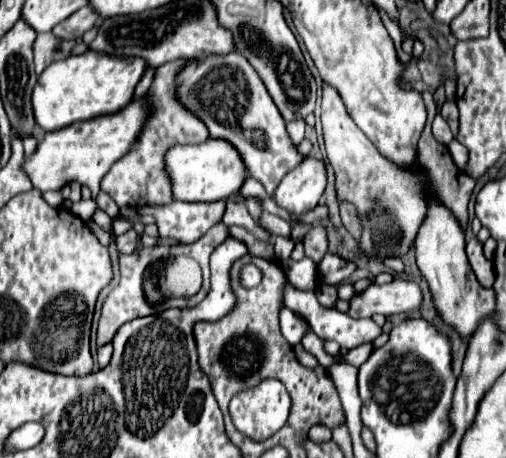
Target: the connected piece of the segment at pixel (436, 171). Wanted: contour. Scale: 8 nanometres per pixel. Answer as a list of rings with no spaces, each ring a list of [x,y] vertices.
[[[323,86],[323,104],[321,104],[321,122],[325,134],[327,158],[337,176],[337,200],[349,202],[355,206],[357,216],[363,224],[359,248],[367,256],[389,258],[403,256],[413,248],[413,240],[417,236],[417,228],[425,220],[425,212],[429,208],[429,194],[433,194],[445,208],[453,212],[459,220],[461,228],[467,230],[467,206],[475,188],[475,180],[465,176],[449,156],[447,146],[441,146],[431,134],[431,122],[437,114],[431,92],[423,92],[425,106],[429,110],[427,126],[423,130],[423,138],[417,144],[417,158],[413,168],[397,166],[369,142],[369,138],[357,128],[351,116],[345,112],[341,98],[335,88]]]

